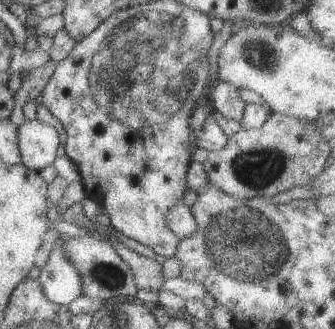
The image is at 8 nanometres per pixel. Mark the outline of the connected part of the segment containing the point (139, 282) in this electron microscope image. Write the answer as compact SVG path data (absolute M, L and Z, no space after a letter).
M93 222L94 226L82 226L88 232L88 235L92 237L94 234L107 236L108 242L112 244L116 252L120 254L120 257L132 268L135 275L135 282L138 289L152 290L154 292L160 292L160 287L165 282L162 270L163 266L160 265L155 259L146 258L130 248L126 247L123 242L110 231L111 226L102 226L98 222Z

